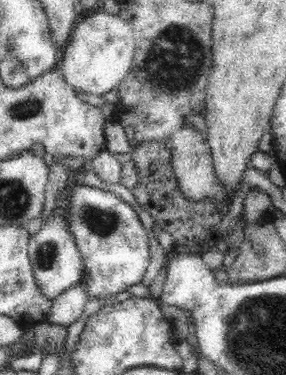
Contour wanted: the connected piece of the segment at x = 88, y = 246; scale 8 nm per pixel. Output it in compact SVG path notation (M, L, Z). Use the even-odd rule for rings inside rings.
M77 184L67 188L67 230L74 237L81 259L83 270L88 275L85 293L93 300L95 297L109 297L129 290L131 286L142 282L145 270L149 266L149 236L135 210L115 193L88 185Z

